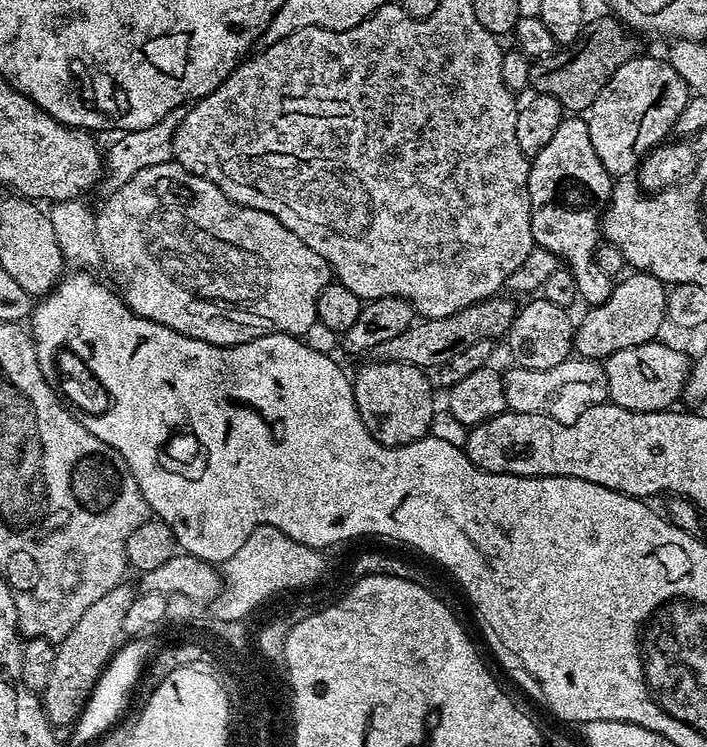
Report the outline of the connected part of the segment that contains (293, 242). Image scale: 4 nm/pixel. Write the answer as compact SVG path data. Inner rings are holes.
M175 162L140 170L121 188L107 194L108 201L96 212L96 241L100 247L100 264L108 271L107 279L114 285L120 299L135 315L150 322L158 322L178 334L186 334L190 338L221 346L245 344L259 336L269 336L272 332L285 332L288 336L304 338L312 327L317 327L318 294L322 294L324 287L333 279L332 267L326 262L326 258L322 258L322 254L314 254L314 250L310 250L310 246L306 246L306 242L302 242L302 238L298 238L294 230L286 230L286 226L282 226L282 222L274 218L274 214L266 214L262 210L234 203L230 198L226 198L226 194L222 194L222 190L218 190L218 186L214 186L214 182L188 172Z

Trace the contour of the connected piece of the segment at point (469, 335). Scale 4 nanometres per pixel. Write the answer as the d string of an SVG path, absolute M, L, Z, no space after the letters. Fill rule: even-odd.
M497 294L479 300L477 304L466 306L446 318L426 320L417 319L409 328L402 330L402 334L382 342L382 346L374 346L370 353L373 361L385 360L409 364L415 368L436 370L448 363L454 354L466 350L466 346L474 346L483 340L496 342L496 339L507 337L510 326L514 322L518 311L518 304L511 300L511 295ZM433 368L433 369L432 369Z

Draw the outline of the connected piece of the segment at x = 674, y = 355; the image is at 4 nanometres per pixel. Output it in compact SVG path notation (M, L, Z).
M653 342L642 346L630 346L630 350L618 350L618 354L610 354L603 361L604 373L608 378L608 400L635 412L662 412L673 407L675 400L679 401L684 394L684 384L690 371L690 356L671 348L668 344Z

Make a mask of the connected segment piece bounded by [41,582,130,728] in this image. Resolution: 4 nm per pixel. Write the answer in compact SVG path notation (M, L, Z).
M121 582L114 586L114 590L106 590L106 594L102 594L102 598L94 602L94 606L86 609L86 614L82 614L70 634L59 641L54 669L51 670L50 681L41 695L44 713L55 727L69 727L76 722L99 676L122 644L126 614L130 610L130 595L128 596L126 585L127 583Z

